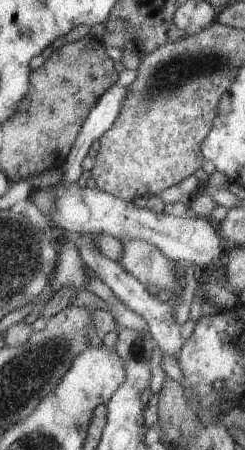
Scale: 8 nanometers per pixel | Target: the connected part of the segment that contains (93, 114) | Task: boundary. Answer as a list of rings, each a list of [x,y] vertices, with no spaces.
[[[112,85],[107,88],[97,103],[87,114],[79,134],[71,146],[62,165],[63,185],[77,183],[82,173],[82,161],[87,155],[91,143],[99,139],[115,122],[122,101],[126,98],[126,87]]]

